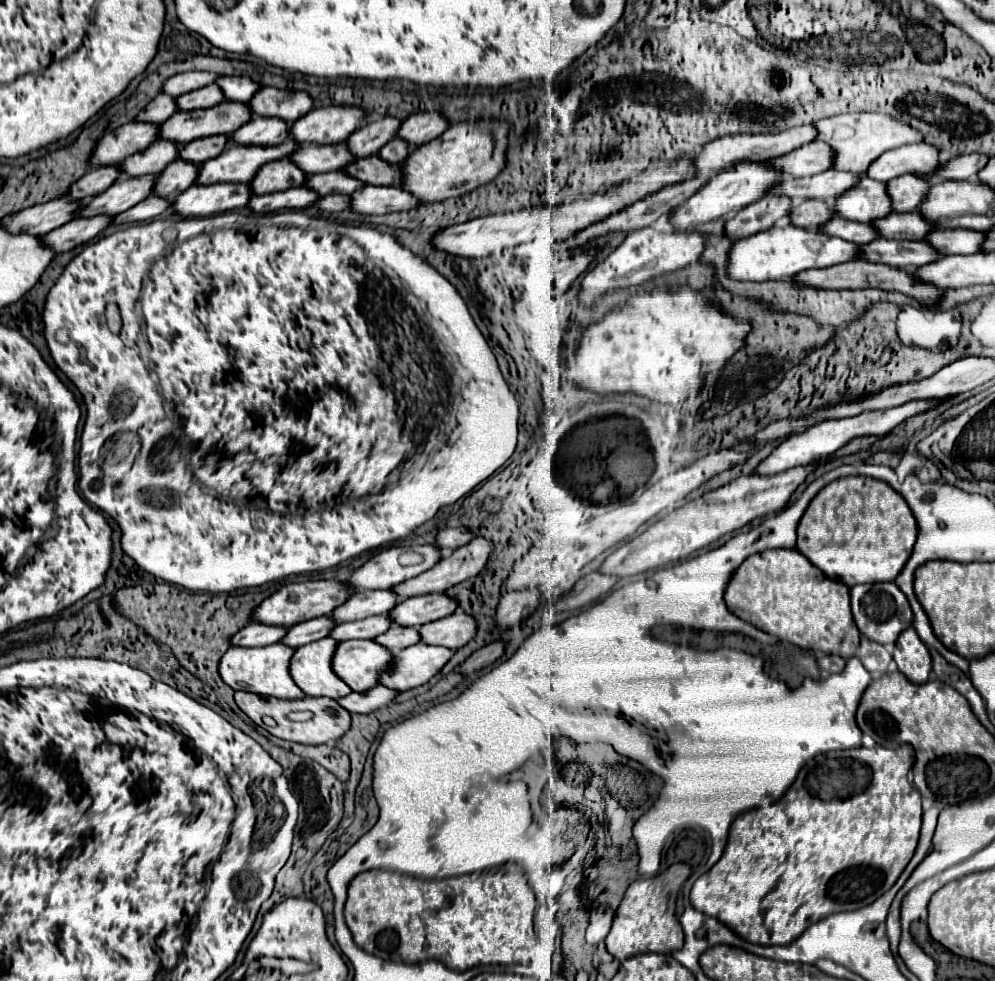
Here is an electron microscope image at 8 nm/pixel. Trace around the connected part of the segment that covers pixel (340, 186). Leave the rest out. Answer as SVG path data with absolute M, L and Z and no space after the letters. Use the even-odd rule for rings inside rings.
M336 170L336 172L308 176L304 186L318 192L318 196L326 196L326 194L350 194L354 192L354 188L362 188L364 184L350 176L344 176L342 170Z

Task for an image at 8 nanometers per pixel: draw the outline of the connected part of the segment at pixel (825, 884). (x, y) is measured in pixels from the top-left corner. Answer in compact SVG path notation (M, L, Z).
M854 748L818 754L802 766L780 804L748 810L730 828L722 858L692 886L692 906L714 916L748 942L790 944L810 924L834 912L858 910L888 892L910 862L920 834L920 792L908 782L914 748Z

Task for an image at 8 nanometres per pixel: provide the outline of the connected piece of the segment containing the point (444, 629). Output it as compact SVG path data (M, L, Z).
M456 610L450 616L444 616L442 620L434 620L430 624L422 624L422 628L418 628L424 644L446 646L450 650L460 648L468 640L472 640L474 630L476 630L474 618L464 614L462 610Z

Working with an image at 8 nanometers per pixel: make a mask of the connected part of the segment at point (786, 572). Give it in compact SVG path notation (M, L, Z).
M776 548L748 556L730 576L724 600L734 616L750 622L762 632L782 640L788 640L786 636L790 634L790 642L796 640L794 634L800 632L804 636L800 648L806 650L820 650L848 660L856 654L860 644L860 632L850 612L850 588L830 580L796 548Z

